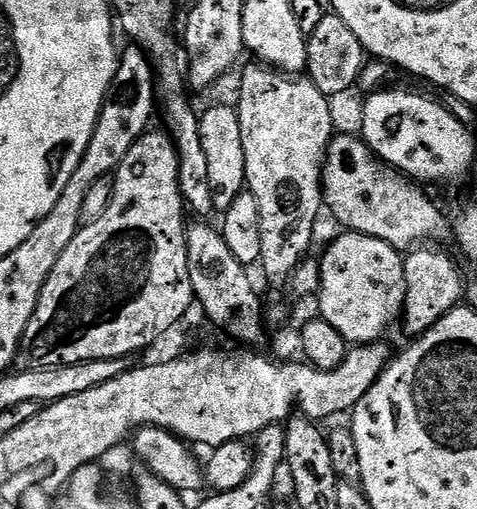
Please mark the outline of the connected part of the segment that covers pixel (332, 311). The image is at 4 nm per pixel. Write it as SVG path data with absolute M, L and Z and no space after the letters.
M341 232L341 237L336 237L328 245L324 259L319 260L320 284L318 296L320 299L320 317L334 331L344 336L345 342L356 345L371 345L379 342L380 337L387 331L388 325L397 324L398 318L404 311L406 299L406 275L404 274L404 257L401 250L390 247L382 239L374 239L370 235Z

